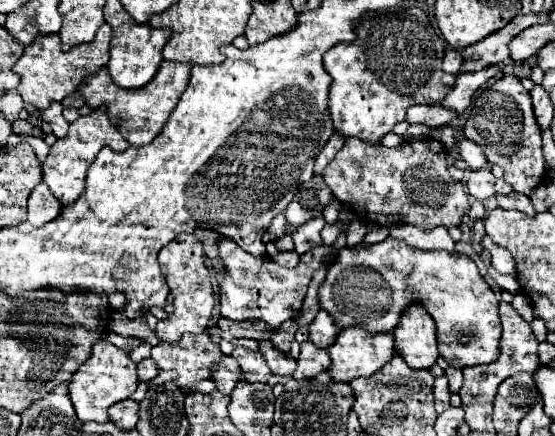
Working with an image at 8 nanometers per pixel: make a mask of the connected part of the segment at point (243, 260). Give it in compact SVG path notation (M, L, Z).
M221 239L219 257L217 257L225 267L225 273L217 275L221 315L233 321L243 321L249 317L261 319L267 323L267 329L277 331L283 321L293 319L299 313L311 275L315 269L323 265L323 259L327 257L327 253L329 253L329 247L323 247L323 245L315 247L309 253L301 255L301 261L295 269L287 269L271 261L269 257L253 257L245 253L231 239Z

